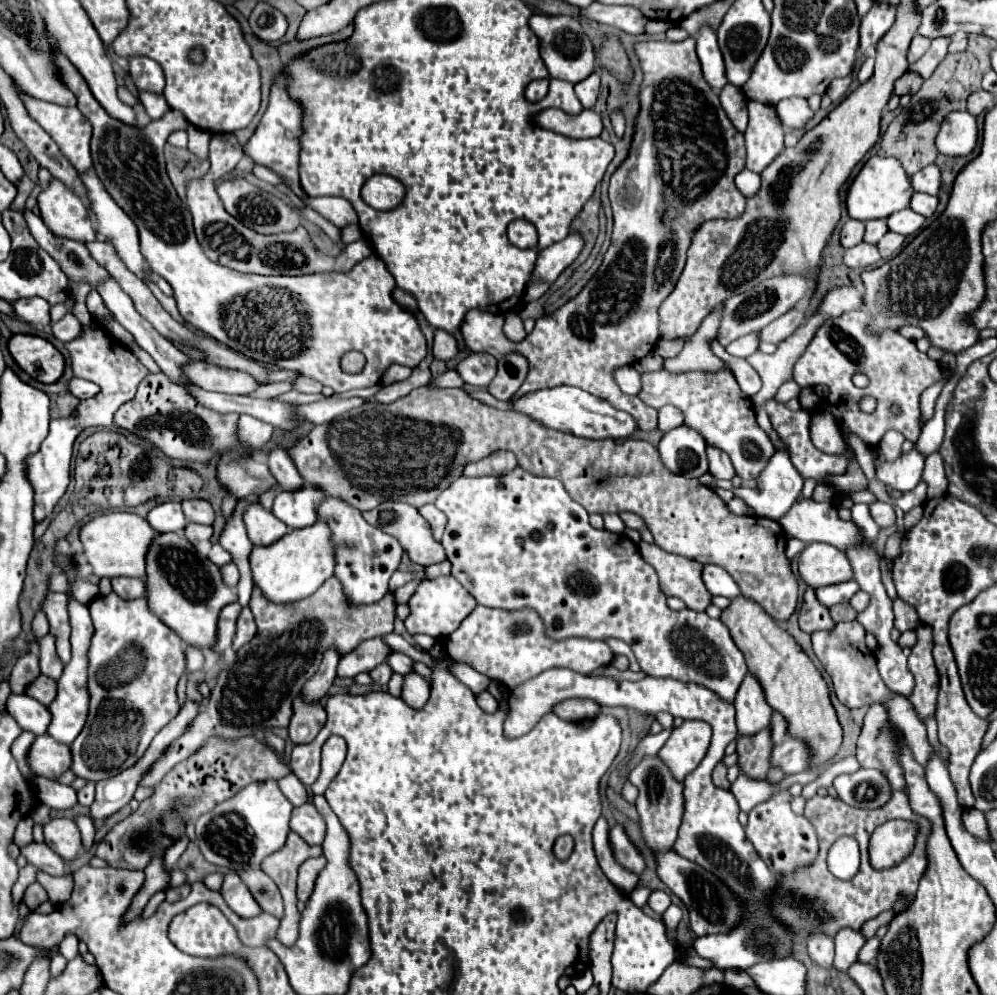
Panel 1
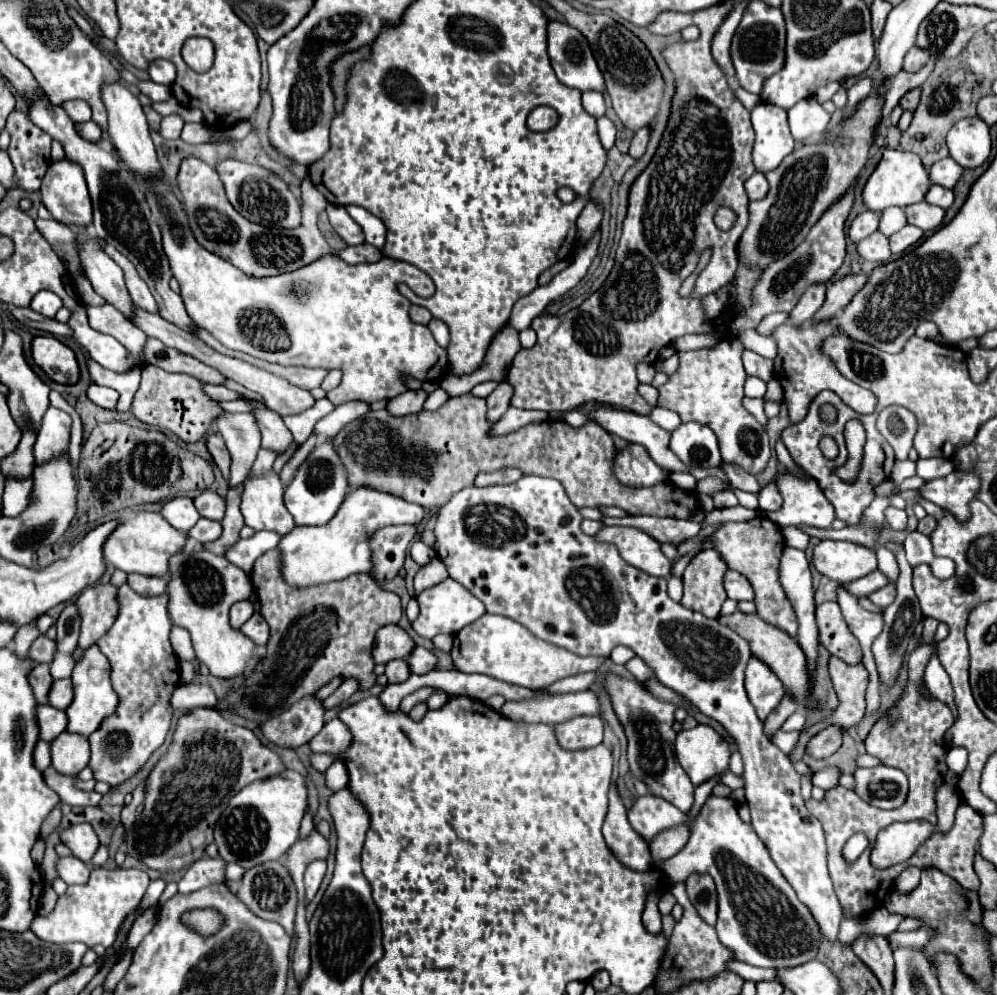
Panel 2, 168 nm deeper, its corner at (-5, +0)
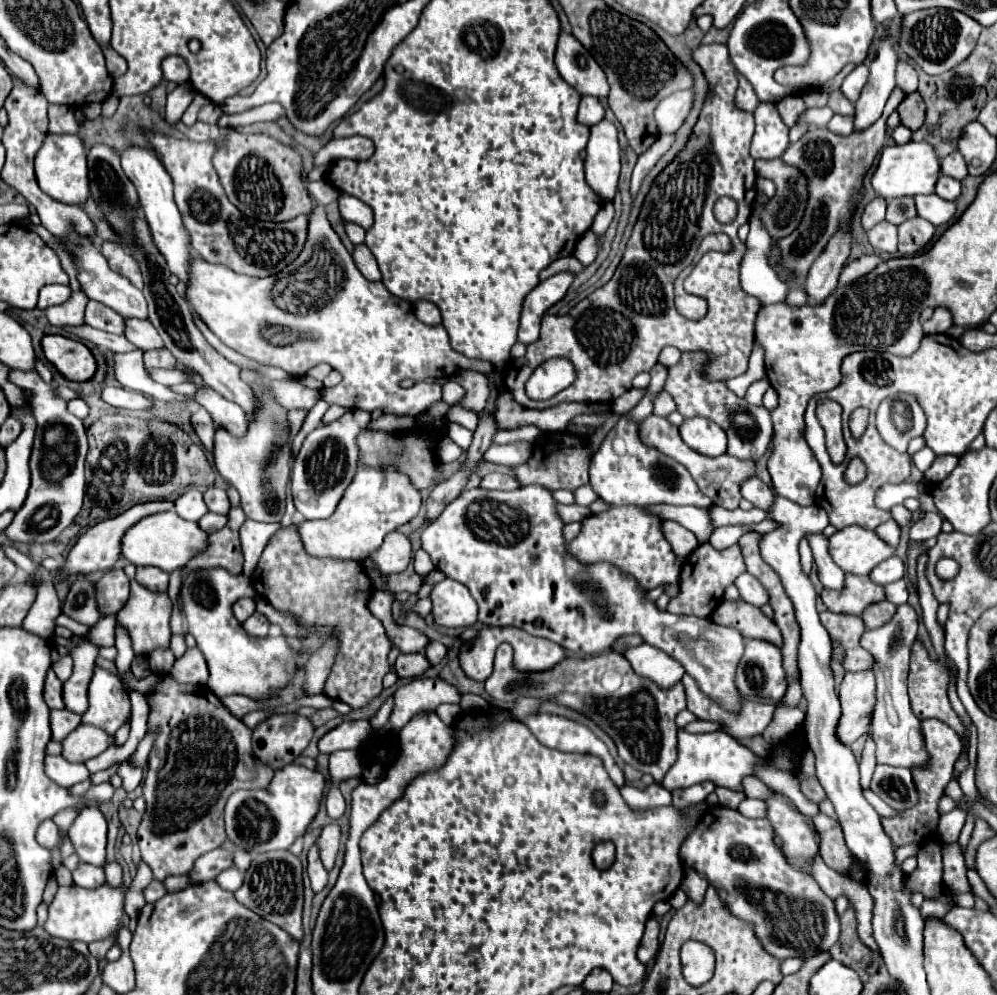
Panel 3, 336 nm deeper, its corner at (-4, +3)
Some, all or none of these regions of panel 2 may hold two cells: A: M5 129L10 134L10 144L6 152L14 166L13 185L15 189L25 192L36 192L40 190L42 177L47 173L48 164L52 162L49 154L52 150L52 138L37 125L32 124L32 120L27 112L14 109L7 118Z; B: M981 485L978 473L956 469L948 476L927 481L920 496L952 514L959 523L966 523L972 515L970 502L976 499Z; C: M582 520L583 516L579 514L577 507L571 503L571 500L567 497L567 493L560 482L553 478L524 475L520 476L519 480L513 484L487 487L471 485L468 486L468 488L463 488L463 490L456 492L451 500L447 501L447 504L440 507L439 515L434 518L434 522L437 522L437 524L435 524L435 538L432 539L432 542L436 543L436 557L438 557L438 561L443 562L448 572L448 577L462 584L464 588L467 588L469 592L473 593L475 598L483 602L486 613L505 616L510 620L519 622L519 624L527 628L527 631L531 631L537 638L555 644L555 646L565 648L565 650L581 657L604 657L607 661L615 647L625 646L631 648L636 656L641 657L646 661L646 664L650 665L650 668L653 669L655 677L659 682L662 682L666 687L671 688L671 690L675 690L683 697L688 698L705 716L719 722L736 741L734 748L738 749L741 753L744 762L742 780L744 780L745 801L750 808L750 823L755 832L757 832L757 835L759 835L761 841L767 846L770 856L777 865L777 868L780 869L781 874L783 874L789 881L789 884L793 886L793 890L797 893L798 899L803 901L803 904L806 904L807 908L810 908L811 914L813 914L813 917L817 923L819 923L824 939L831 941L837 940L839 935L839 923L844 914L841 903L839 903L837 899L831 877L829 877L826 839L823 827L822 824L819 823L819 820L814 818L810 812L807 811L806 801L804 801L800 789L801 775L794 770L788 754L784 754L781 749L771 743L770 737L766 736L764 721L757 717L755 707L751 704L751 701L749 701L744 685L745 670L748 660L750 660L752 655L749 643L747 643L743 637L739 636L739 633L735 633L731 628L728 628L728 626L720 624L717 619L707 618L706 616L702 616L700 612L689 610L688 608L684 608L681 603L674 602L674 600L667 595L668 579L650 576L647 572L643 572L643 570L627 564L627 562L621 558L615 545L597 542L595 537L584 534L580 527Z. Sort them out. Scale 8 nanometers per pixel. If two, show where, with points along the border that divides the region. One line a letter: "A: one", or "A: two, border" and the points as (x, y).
A: one
B: one
C: one

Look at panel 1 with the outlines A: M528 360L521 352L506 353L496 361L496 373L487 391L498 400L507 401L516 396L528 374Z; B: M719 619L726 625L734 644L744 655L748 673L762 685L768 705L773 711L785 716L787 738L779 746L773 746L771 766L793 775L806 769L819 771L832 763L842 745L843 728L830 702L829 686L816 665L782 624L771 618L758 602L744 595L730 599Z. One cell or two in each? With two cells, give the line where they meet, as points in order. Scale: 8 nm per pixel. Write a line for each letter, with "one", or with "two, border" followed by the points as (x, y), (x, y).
A: one
B: two, border (787, 738), (799, 739), (806, 746), (809, 768)

